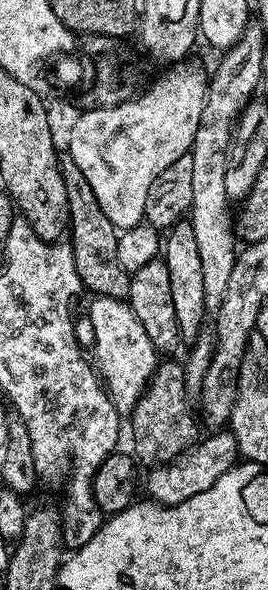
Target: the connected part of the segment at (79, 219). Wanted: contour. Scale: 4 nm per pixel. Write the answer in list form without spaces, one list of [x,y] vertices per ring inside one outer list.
[[[69,154],[60,160],[64,190],[68,190],[68,246],[74,252],[76,274],[80,274],[80,282],[87,293],[95,297],[107,296],[112,300],[125,301],[130,294],[130,273],[124,271],[117,261],[117,240],[119,229],[108,222],[104,210],[100,210],[100,202],[96,202],[96,194],[92,194],[92,186],[88,186],[88,178],[80,174],[80,166],[76,166]]]

